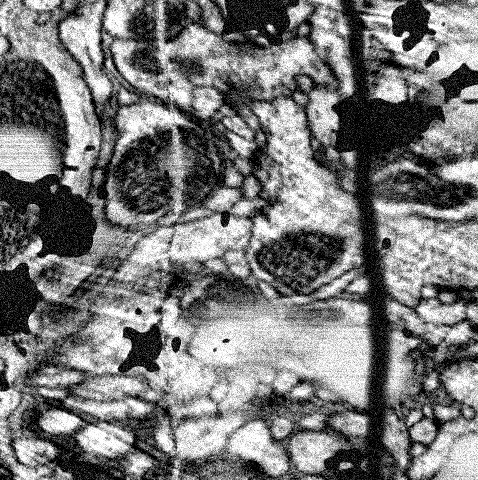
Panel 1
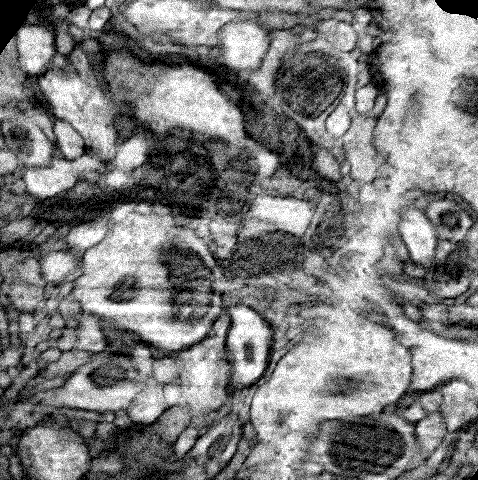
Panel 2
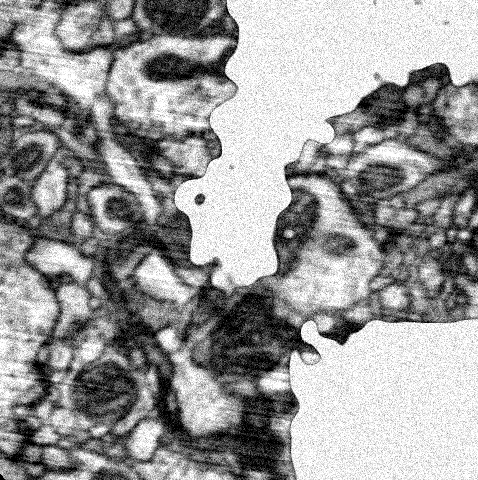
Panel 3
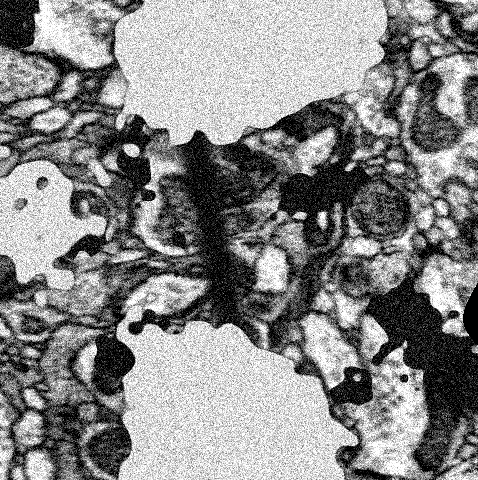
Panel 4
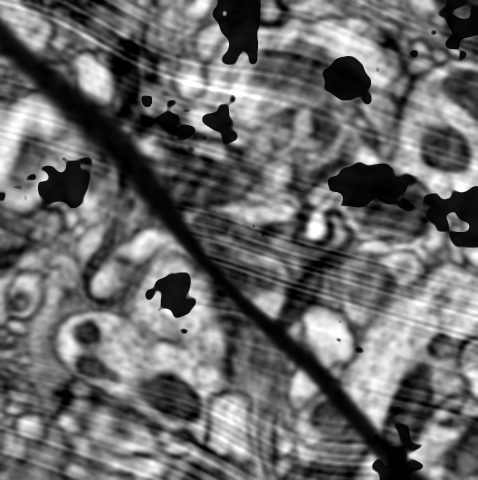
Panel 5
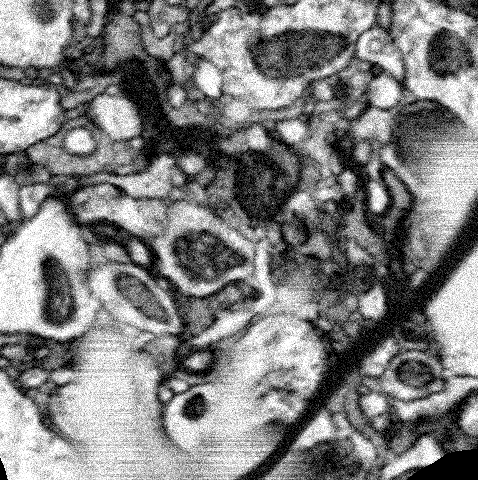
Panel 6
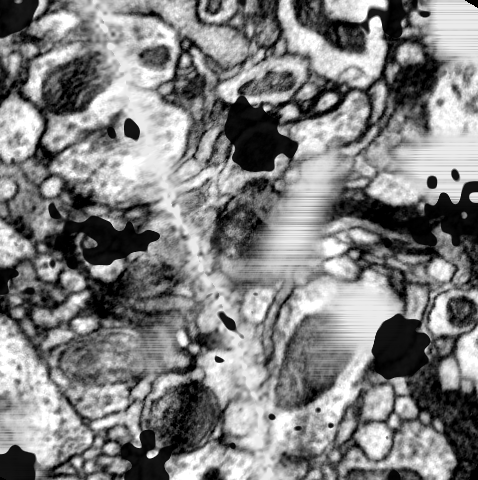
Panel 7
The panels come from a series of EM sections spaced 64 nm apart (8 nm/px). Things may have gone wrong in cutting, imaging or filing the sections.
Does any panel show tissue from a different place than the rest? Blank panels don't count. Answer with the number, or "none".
1

